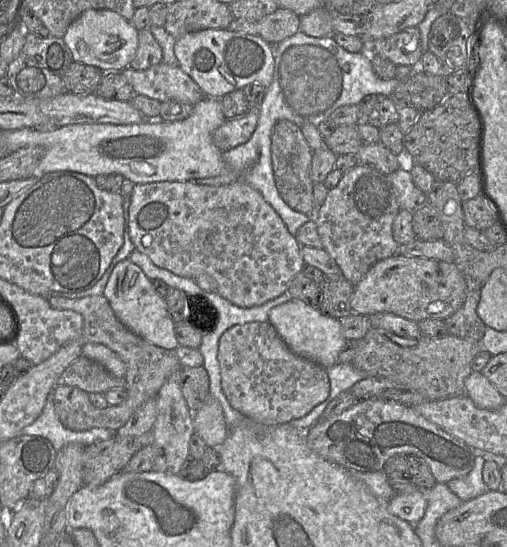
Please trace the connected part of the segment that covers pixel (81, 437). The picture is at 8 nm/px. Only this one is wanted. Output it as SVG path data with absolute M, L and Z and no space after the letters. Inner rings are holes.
M52 391L46 398L41 414L33 423L22 430L22 434L41 436L48 439L56 451L68 444L87 447L97 441L113 438L116 434L115 432L106 428L92 428L86 431L67 429L56 414Z

